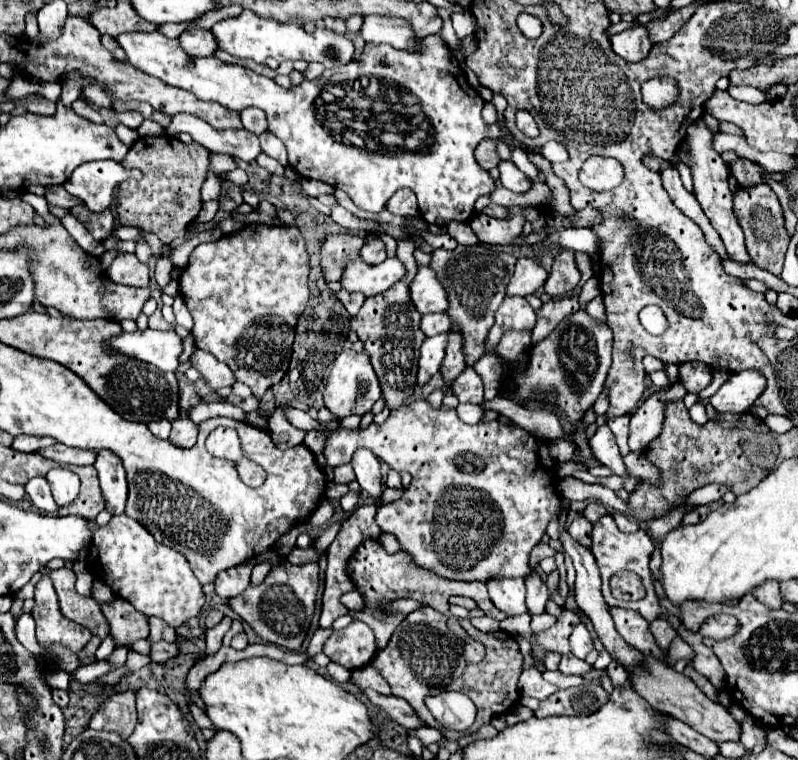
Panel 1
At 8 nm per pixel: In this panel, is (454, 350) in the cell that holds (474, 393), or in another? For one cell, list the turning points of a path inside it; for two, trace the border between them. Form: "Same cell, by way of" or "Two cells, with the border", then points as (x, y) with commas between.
Two cells, with the border (448, 390), (452, 386), (452, 383), (458, 378), (458, 375), (461, 375), (462, 371), (464, 371), (464, 369), (466, 369), (467, 366)

